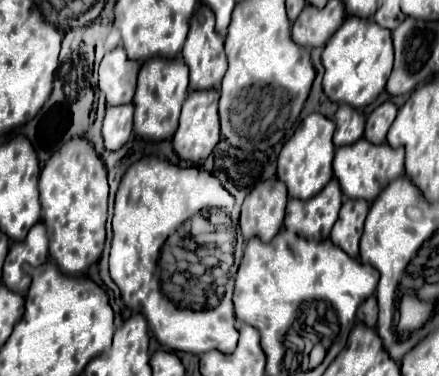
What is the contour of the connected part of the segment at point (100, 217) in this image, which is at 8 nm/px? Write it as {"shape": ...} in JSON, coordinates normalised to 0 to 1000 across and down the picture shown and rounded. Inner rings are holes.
{"shape":[[[187,367],[155,372],[114,426],[105,426],[91,479],[91,543],[96,543],[96,590],[114,617],[114,681],[128,691],[141,729],[178,729],[191,723],[205,702],[214,702],[237,660],[241,644],[241,553],[246,553],[246,479],[241,479],[241,441],[232,420],[214,404],[210,383]]]}

